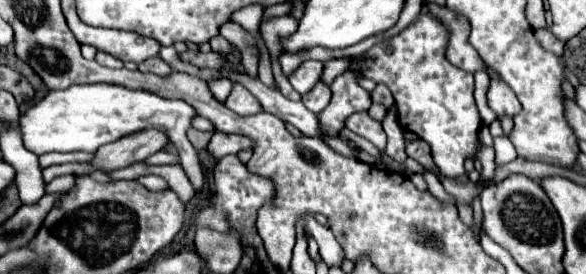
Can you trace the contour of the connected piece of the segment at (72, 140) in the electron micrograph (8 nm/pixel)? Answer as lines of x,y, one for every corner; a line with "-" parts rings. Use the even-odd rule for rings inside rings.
97,83
97,85
71,85
63,91
49,91
39,103
29,107
19,115
19,129
23,135
23,145
35,155
59,151
91,151
95,153
101,145
113,143
129,133
141,129
161,129
169,135
169,141
177,147
181,163
191,163
195,159
195,149
187,141
187,129
195,111
185,101
163,99
155,93
133,91
121,85

